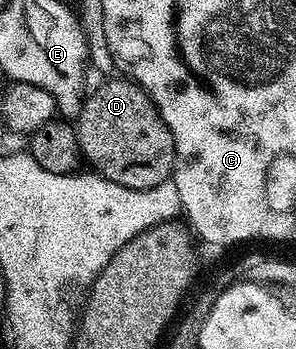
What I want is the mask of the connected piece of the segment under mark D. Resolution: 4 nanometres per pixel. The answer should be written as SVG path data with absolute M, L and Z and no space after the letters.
M115 78L102 80L105 82L93 91L91 89L82 100L75 117L78 150L84 158L86 156L88 161L96 166L94 168L105 179L125 188L153 188L172 176L173 166L176 163L173 134L161 117L160 108L153 103L153 99L145 90L130 78Z

